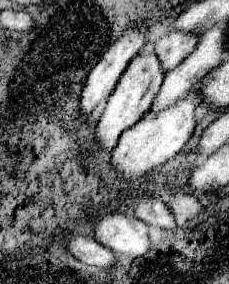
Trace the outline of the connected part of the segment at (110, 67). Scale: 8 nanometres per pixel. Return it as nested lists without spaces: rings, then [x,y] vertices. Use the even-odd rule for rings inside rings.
[[[128,28],[102,56],[102,60],[90,70],[88,80],[80,92],[80,120],[88,120],[102,104],[108,100],[112,90],[116,88],[122,72],[130,64],[130,60],[142,50],[146,44],[146,34],[134,28]]]

